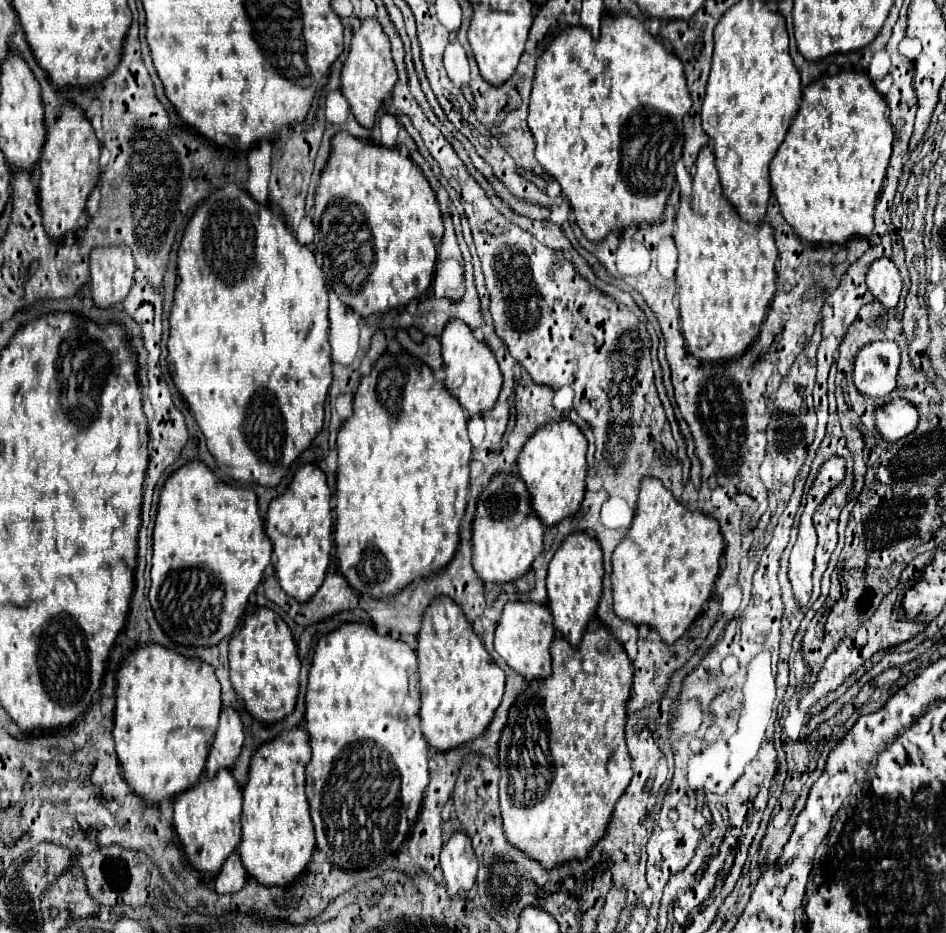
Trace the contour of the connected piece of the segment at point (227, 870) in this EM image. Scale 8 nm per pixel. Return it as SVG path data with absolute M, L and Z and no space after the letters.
M234 851L234 853L226 859L220 875L214 879L214 889L216 889L216 893L220 893L220 895L228 895L228 893L240 891L246 881L248 881L246 869L244 869L244 865L242 865L242 861L240 861L240 855Z

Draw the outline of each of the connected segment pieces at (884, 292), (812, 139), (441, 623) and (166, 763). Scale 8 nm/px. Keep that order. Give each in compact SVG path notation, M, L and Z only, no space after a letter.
M878 259L870 265L866 275L868 289L872 295L884 303L886 307L896 307L900 291L902 291L902 279L898 267L892 263L892 259Z
M838 73L834 77L822 77L804 89L802 105L800 105L800 109L798 109L798 113L788 129L786 139L782 141L782 145L778 147L778 151L770 163L772 193L776 195L776 199L780 203L780 211L784 215L784 219L788 221L788 225L794 229L794 233L798 237L802 237L810 243L836 243L836 245L844 245L852 237L870 237L870 233L874 229L874 205L876 205L876 199L882 191L886 167L888 167L890 153L892 153L892 141L894 141L894 133L892 133L892 125L888 121L888 115L890 115L890 109L888 109L884 97L874 89L874 83L864 73Z
M438 597L424 613L418 635L418 661L422 695L420 719L428 745L438 753L446 753L480 737L502 701L504 671L494 663L462 609L448 597Z
M150 643L136 647L122 663L116 685L116 709L114 709L114 741L122 767L122 777L136 797L146 805L158 805L164 799L172 799L198 783L204 773L204 761L212 739L216 737L218 717L222 709L220 683L212 665L198 659L186 659L166 647Z

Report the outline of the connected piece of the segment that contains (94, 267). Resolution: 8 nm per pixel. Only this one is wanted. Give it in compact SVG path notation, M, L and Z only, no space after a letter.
M96 247L90 253L90 287L94 305L108 309L122 303L134 283L134 257L128 247Z

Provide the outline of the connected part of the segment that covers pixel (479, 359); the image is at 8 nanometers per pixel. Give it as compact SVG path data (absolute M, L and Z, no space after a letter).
M452 319L446 325L444 333L440 335L440 343L442 343L442 359L446 371L444 385L450 391L450 395L458 399L458 403L470 413L470 417L490 411L496 405L502 389L502 373L498 369L494 353L488 349L486 343L480 343L472 335L470 327L460 319Z

